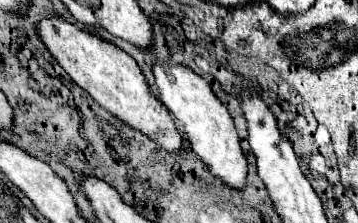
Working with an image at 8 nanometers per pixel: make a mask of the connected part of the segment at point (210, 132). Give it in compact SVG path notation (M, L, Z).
M154 62L152 66L156 78L156 90L162 104L182 122L184 136L190 142L192 150L206 162L210 172L220 178L224 184L232 188L244 188L244 178L248 174L248 164L240 148L240 138L234 128L232 116L228 114L226 106L220 98L212 92L210 84L196 74L186 64L160 64Z

